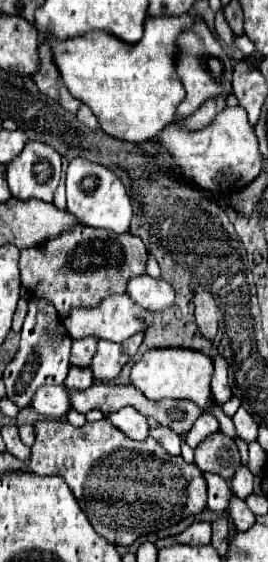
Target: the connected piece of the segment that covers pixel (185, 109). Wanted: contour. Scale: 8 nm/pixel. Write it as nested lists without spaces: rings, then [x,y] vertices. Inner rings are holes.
[[[198,16],[198,26],[194,26],[192,32],[186,32],[186,34],[182,34],[182,38],[178,38],[178,46],[180,46],[178,76],[182,78],[182,84],[186,88],[186,98],[178,106],[176,114],[186,118],[186,116],[194,114],[194,110],[198,110],[198,106],[202,106],[202,102],[208,102],[208,100],[218,98],[218,96],[226,96],[226,94],[230,96],[232,94],[232,62],[200,16]],[[208,58],[218,58],[222,62],[222,72],[214,74],[206,64]]]

